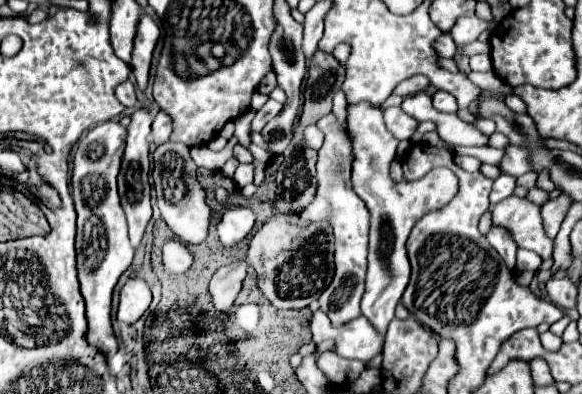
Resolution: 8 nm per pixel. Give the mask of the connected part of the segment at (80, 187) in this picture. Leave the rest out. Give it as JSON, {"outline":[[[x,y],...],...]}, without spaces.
{"outline":[[[99,125],[97,129],[87,131],[77,143],[75,159],[73,159],[73,199],[77,209],[77,273],[81,295],[85,299],[85,315],[87,315],[87,343],[111,359],[119,341],[113,333],[111,325],[111,299],[113,289],[119,277],[133,263],[133,249],[127,237],[127,221],[123,207],[117,195],[117,173],[121,155],[119,149],[125,147],[127,129],[123,125]]]}

